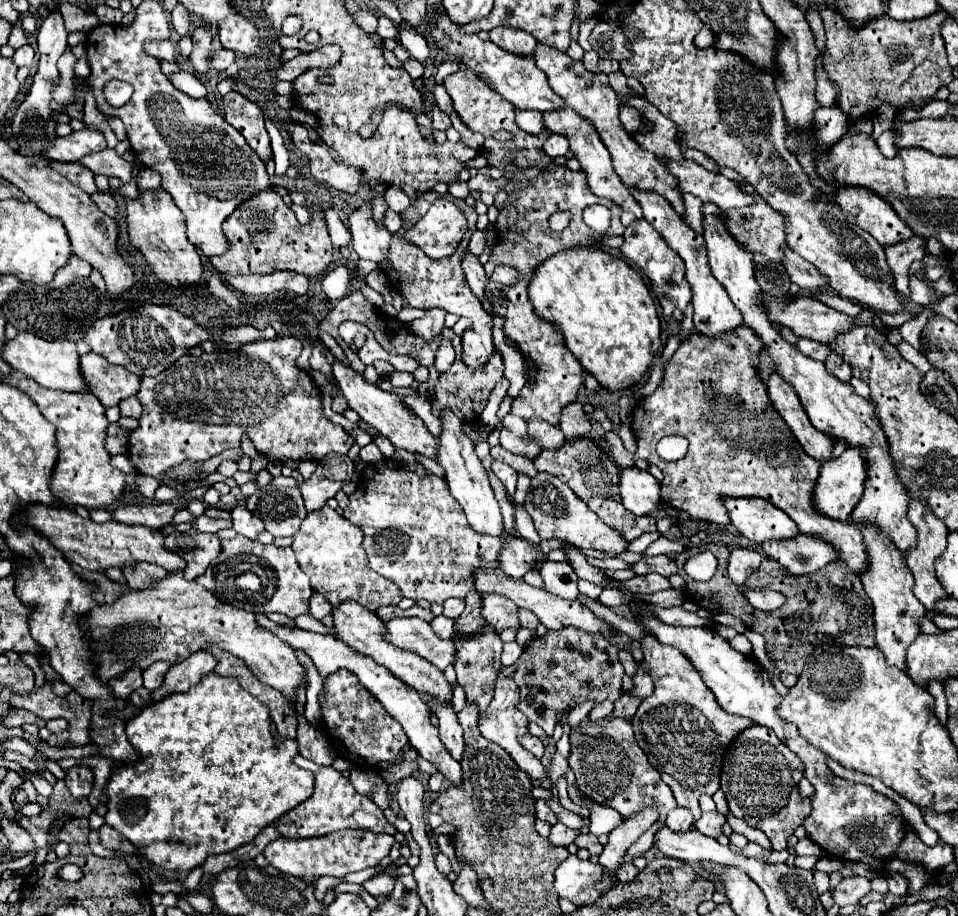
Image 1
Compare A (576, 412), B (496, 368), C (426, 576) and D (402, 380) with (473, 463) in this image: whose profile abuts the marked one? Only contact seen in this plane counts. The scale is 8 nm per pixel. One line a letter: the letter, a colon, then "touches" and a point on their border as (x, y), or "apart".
A: apart
B: touches (453, 413)
C: touches (464, 513)
D: apart

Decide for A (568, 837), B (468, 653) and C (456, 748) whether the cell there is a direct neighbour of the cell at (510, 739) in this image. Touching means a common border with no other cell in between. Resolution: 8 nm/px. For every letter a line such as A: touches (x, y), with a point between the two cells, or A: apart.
A: apart
B: touches (493, 693)
C: apart

